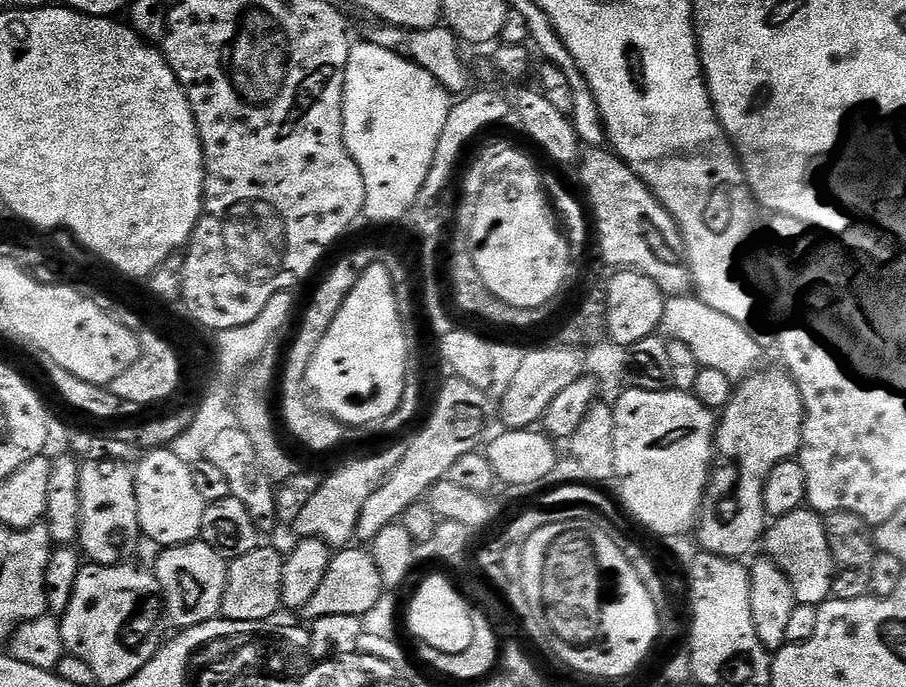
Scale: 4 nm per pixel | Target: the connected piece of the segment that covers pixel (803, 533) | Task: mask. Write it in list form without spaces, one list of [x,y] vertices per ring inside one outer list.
[[[807,507],[798,509],[785,516],[779,517],[776,524],[767,529],[762,544],[767,555],[790,578],[790,586],[794,586],[797,604],[824,603],[832,596],[832,581],[836,579],[836,563],[830,554],[830,542],[826,538],[824,520]]]

